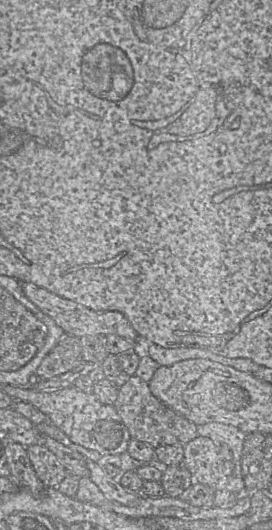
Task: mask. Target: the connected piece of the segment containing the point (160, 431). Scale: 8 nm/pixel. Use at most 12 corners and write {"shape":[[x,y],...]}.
{"shape":[[135,374],[115,408],[132,438],[183,445],[195,424],[166,407]]}

